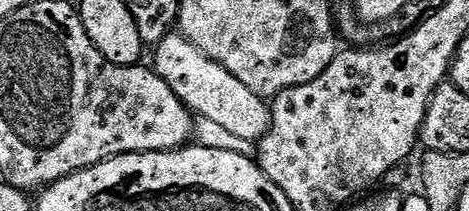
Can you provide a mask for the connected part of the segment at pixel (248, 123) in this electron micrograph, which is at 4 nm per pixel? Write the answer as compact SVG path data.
M167 35L158 42L159 45L155 49L155 65L154 72L159 74L162 81L171 89L171 92L187 106L192 114L204 117L207 121L212 121L219 129L224 129L231 137L240 137L243 141L258 142L259 138L265 132L265 109L259 105L255 105L256 94L247 86L242 85L234 75L227 72L218 61L212 61L200 49L194 48L186 36L171 37Z

